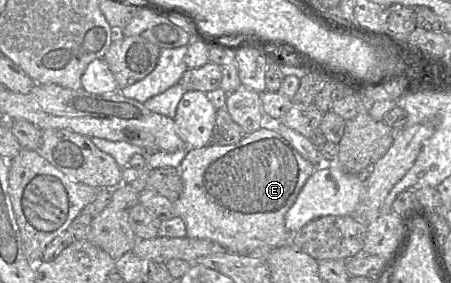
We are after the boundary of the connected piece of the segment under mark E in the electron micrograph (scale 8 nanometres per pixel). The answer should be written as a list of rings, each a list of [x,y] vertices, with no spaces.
[[[274,127],[260,128],[233,145],[187,148],[187,154],[179,167],[183,191],[174,202],[176,216],[184,221],[188,238],[216,242],[226,251],[241,256],[265,258],[271,249],[290,244],[293,233],[285,226],[285,215],[316,168]]]

